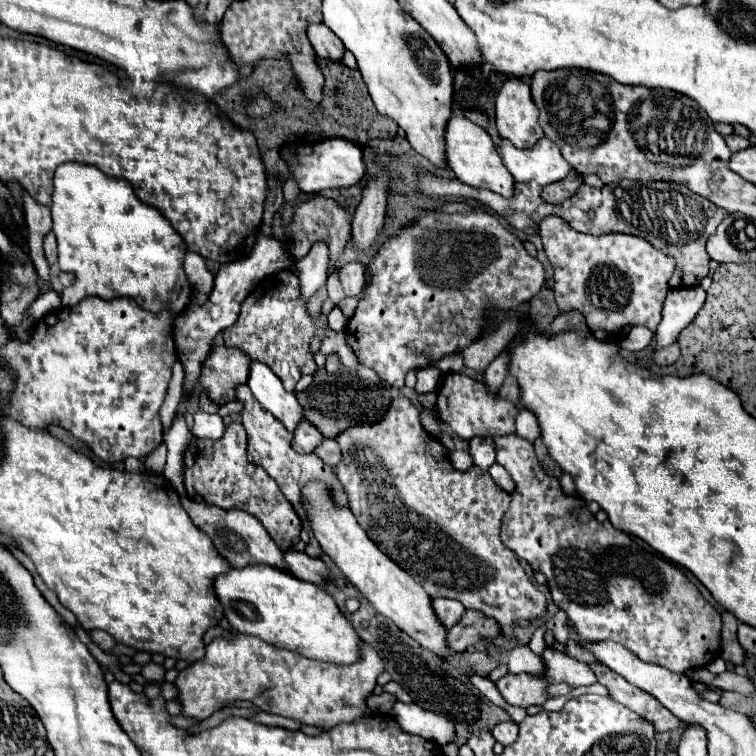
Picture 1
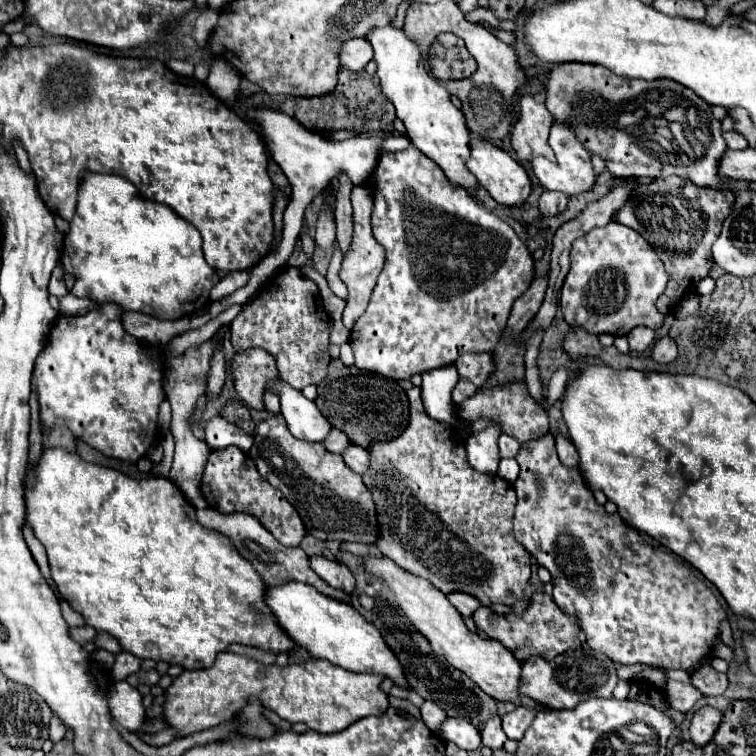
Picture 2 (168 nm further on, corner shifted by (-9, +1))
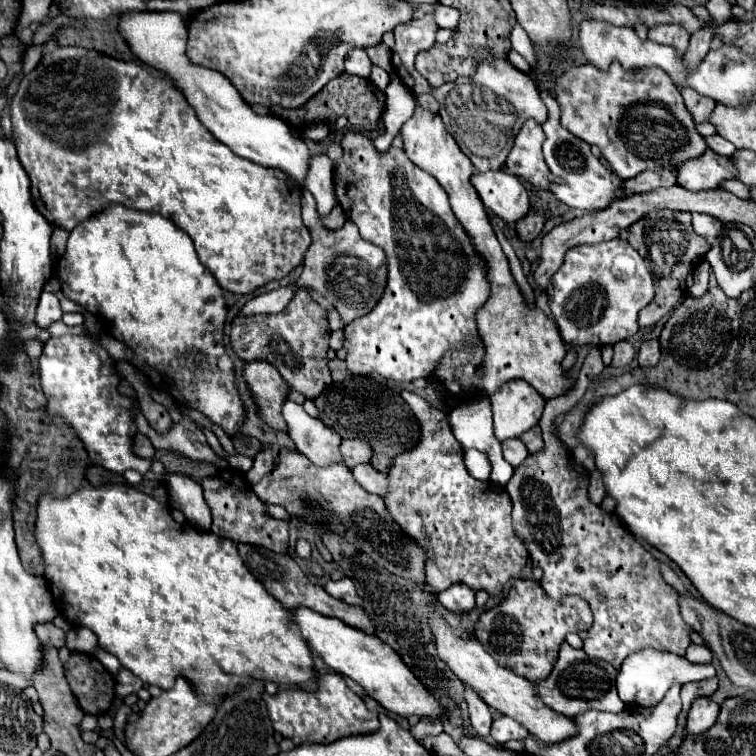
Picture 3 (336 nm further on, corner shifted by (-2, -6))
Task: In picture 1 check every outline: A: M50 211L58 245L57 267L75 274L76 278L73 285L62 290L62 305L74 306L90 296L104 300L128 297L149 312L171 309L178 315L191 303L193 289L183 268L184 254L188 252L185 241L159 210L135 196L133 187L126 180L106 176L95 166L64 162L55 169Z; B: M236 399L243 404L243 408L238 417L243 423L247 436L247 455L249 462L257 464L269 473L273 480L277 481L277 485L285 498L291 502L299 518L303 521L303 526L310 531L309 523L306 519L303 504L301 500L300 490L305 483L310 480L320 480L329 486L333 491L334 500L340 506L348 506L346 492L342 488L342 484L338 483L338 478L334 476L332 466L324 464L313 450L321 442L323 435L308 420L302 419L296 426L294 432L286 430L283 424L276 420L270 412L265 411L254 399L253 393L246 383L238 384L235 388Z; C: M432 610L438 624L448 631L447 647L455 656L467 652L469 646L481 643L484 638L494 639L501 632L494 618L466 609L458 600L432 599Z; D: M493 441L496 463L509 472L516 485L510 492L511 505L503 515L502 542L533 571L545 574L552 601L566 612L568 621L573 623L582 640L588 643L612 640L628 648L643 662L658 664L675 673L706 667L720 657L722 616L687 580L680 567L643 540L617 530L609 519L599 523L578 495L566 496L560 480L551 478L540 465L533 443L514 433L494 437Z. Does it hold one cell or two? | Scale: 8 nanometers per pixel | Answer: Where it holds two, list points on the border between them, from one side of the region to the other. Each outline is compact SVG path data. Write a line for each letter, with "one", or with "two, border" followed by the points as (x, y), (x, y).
A: one
B: two, border (292, 432), (291, 446), (299, 453), (312, 453)
C: two, border (466, 609), (457, 620), (447, 630)
D: one

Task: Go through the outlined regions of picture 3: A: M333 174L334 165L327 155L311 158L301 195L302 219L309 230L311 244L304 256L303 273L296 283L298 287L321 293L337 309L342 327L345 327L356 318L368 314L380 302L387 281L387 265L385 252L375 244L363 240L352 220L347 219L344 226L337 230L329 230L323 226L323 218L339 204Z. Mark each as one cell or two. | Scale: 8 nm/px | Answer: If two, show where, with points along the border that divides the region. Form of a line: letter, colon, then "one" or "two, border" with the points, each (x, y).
A: two, border (303, 188), (314, 198), (317, 218), (320, 221)

